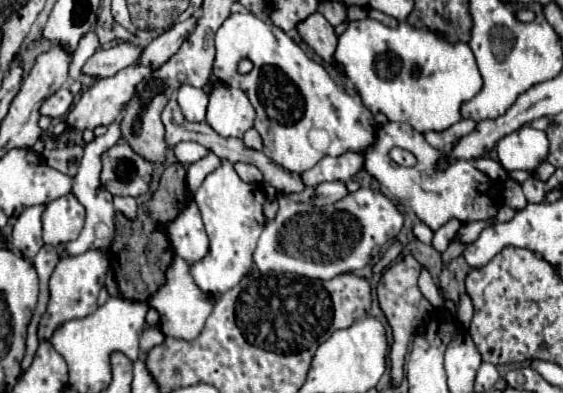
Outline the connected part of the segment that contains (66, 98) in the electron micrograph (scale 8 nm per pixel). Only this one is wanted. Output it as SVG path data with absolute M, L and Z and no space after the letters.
M62 87L60 91L56 91L52 97L48 97L42 107L40 107L40 115L46 115L50 119L56 119L56 117L64 117L68 113L72 105L72 93Z

